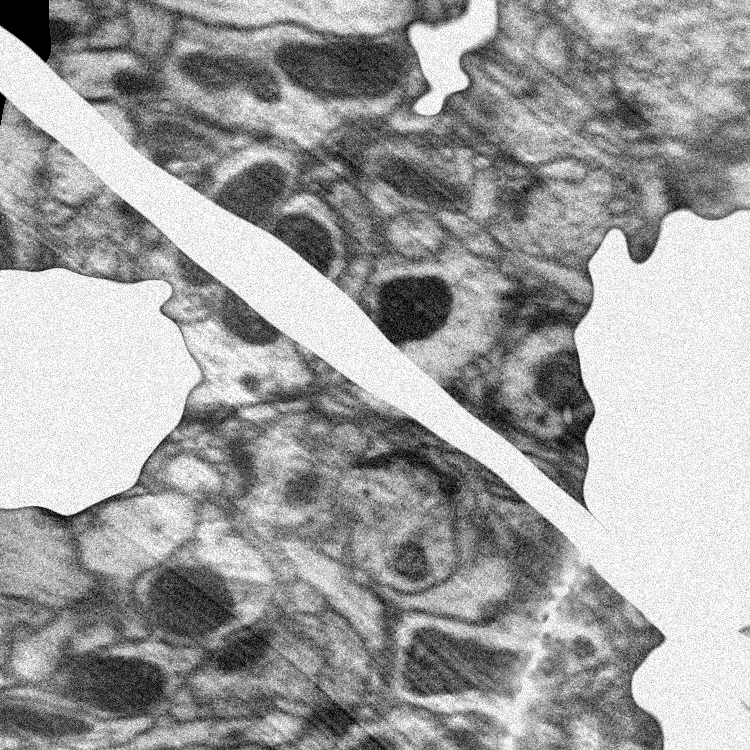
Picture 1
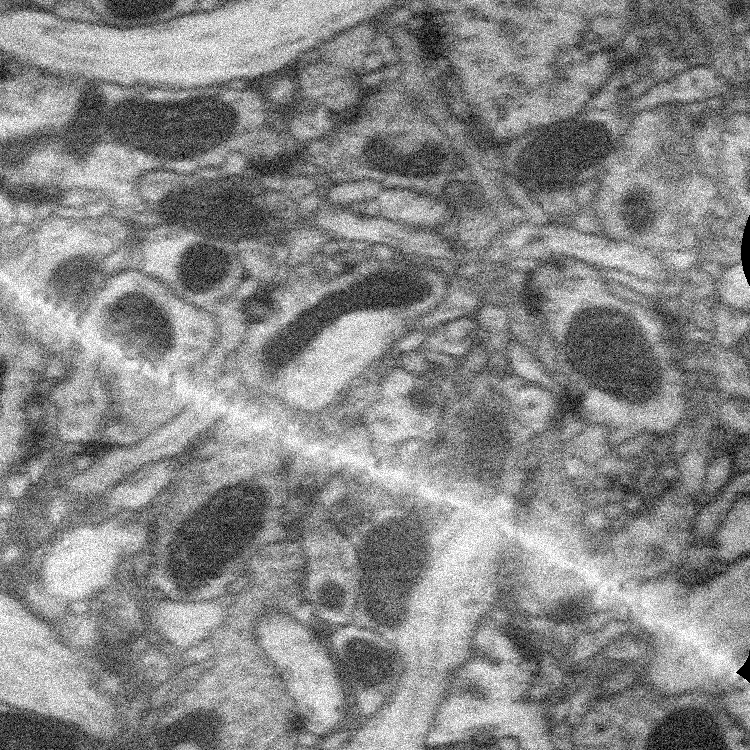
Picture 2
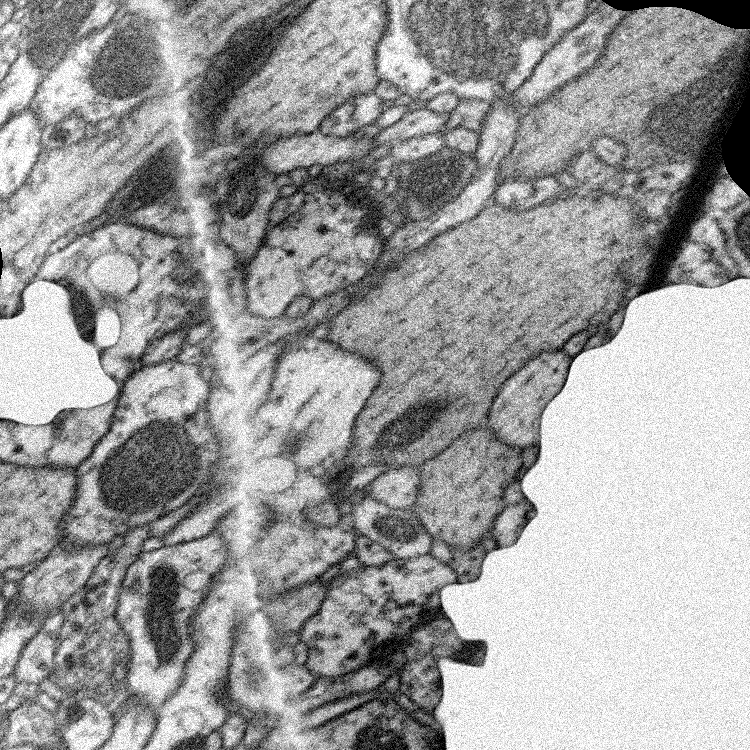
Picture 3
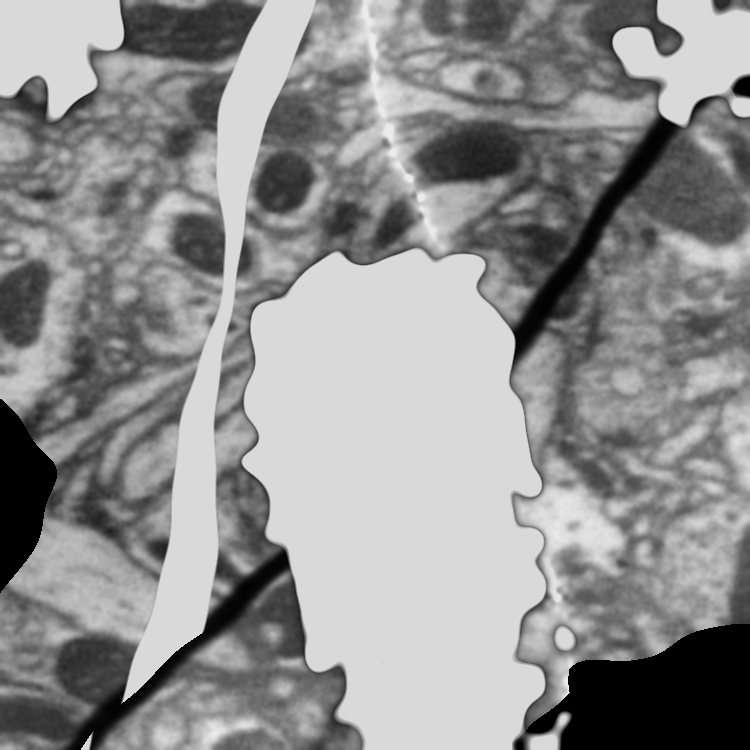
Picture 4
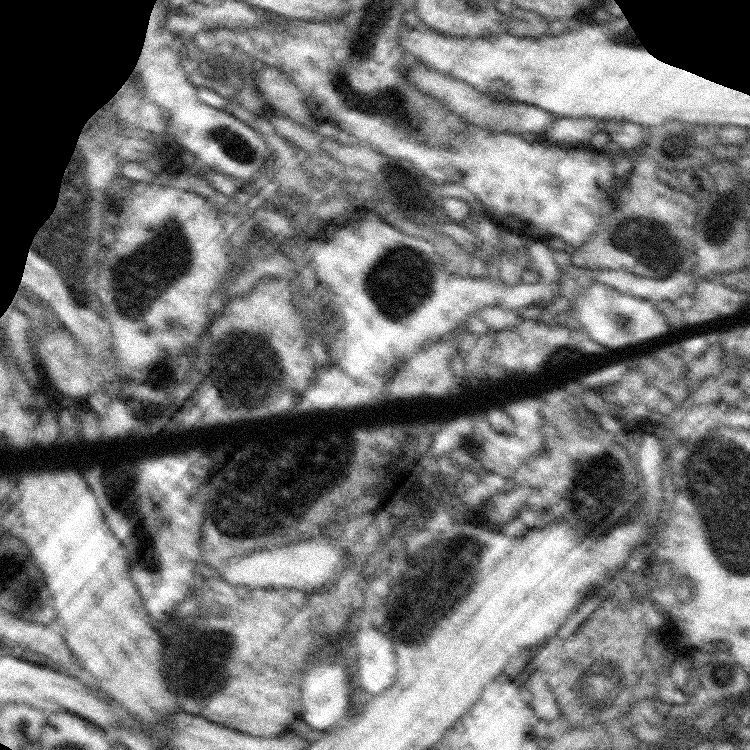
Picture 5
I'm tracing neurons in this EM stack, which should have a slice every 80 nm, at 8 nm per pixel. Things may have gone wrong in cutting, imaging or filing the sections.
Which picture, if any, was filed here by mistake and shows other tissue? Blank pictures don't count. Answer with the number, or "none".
3

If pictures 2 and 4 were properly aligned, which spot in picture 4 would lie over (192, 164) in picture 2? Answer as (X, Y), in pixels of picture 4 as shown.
(222, 70)

